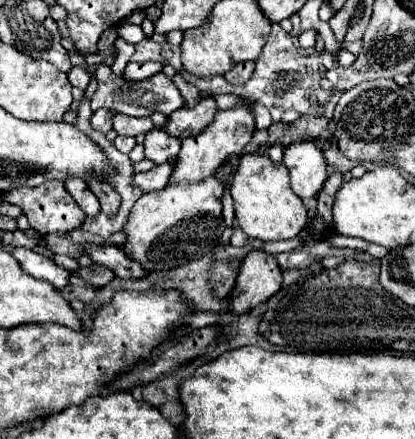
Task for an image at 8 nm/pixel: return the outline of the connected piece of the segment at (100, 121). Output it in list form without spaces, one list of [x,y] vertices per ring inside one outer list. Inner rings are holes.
[[[98,109],[94,115],[92,115],[92,127],[102,131],[102,133],[108,133],[112,131],[112,117],[116,115],[116,111],[110,111],[110,109]]]

